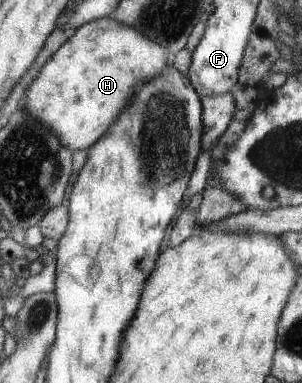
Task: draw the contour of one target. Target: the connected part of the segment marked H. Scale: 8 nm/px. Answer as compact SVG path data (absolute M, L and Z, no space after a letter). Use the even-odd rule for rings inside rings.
M101 17L78 26L73 34L41 65L35 78L25 89L23 106L43 125L61 138L61 144L69 151L87 149L95 140L108 129L115 120L117 112L125 106L127 96L131 92L155 77L158 72L170 61L165 49L151 42L145 35L139 34L134 28Z

